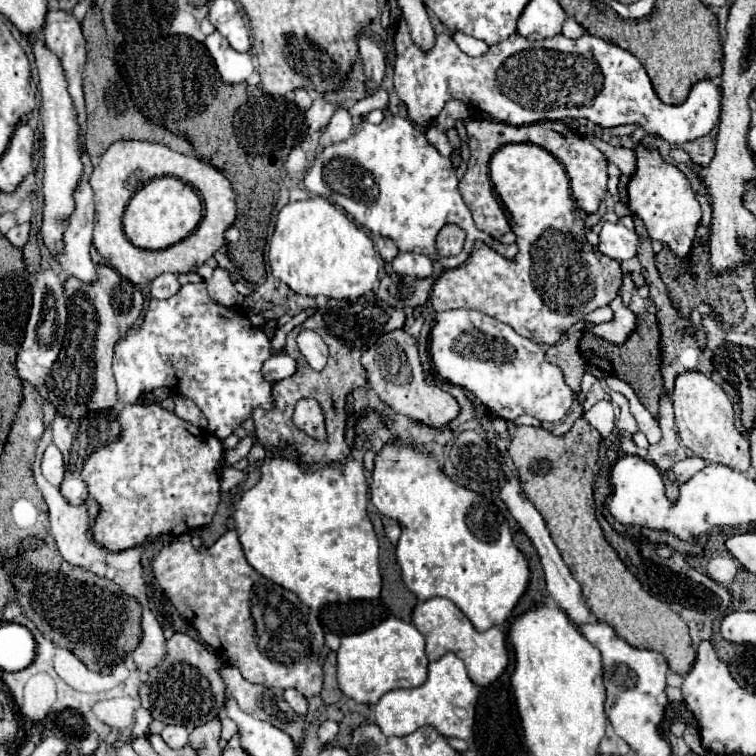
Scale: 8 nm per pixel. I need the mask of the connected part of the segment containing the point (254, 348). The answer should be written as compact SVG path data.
M203 281L197 285L183 285L179 293L169 299L151 299L141 331L131 331L121 347L117 345L113 371L121 403L137 403L143 391L171 387L175 393L195 401L209 421L207 429L215 437L225 439L247 417L251 417L255 407L271 409L271 383L265 383L261 377L261 365L269 357L271 343L267 335L259 327L253 327L243 313L237 313L237 309L227 309L213 303L207 295L207 283Z

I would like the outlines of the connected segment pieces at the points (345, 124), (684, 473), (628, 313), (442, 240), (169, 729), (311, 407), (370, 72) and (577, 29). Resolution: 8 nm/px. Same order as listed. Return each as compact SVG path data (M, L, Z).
M337 105L335 109L335 115L331 117L329 125L321 131L321 147L327 147L327 145L333 145L337 141L343 141L351 135L351 115L349 115L349 109L345 105Z
M685 457L673 465L673 473L679 481L685 481L693 477L697 471L701 471L703 467L705 467L705 461L701 457Z
M615 301L610 307L615 307L615 319L611 323L601 323L601 325L595 325L591 329L585 329L585 331L591 331L593 335L599 335L601 339L607 339L609 343L625 343L629 337L631 337L631 331L635 331L635 327L639 327L639 313L627 309L621 301Z
M448 224L439 233L437 237L437 251L439 255L443 257L449 257L449 255L457 255L461 252L466 235L459 226Z
M167 725L161 731L161 737L171 749L179 749L189 743L189 731L183 725Z
M301 399L295 407L293 421L299 429L303 429L307 435L315 439L325 437L325 423L323 423L323 413L319 409L319 403L315 399Z
M365 31L359 33L359 55L363 59L367 87L369 89L379 87L383 73L385 73L385 57L383 57L381 49L365 35Z
M567 17L565 23L563 23L561 33L563 33L565 37L569 37L569 39L577 39L577 37L581 37L581 35L585 33L585 29L583 29L583 27L573 19L573 17Z

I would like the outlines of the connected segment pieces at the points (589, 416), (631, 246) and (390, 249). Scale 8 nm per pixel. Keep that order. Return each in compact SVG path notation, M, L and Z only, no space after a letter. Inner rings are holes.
M597 401L595 407L585 411L585 419L603 435L609 437L615 423L613 423L613 407L609 401Z
M603 223L599 233L599 251L611 259L627 261L637 255L637 233L623 223Z
M373 235L373 243L375 243L375 249L379 251L379 255L385 259L385 261L393 261L399 253L397 245L389 239L389 237L383 237L383 235Z

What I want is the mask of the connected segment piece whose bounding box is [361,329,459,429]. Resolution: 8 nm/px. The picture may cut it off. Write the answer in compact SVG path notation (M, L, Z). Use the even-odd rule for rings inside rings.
M397 329L379 337L379 341L363 353L361 365L365 367L367 381L379 395L379 399L411 421L429 425L433 429L445 429L459 415L459 403L455 401L455 397L425 381L417 339L407 331Z

